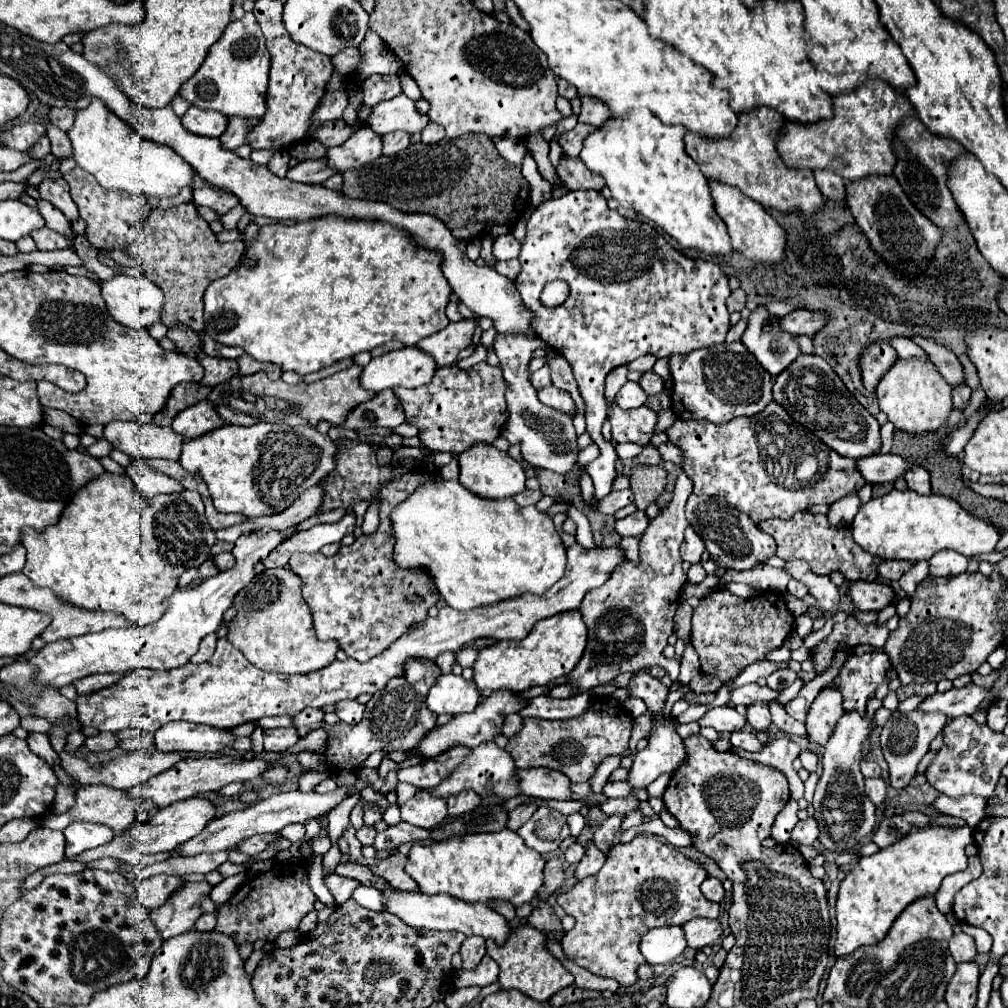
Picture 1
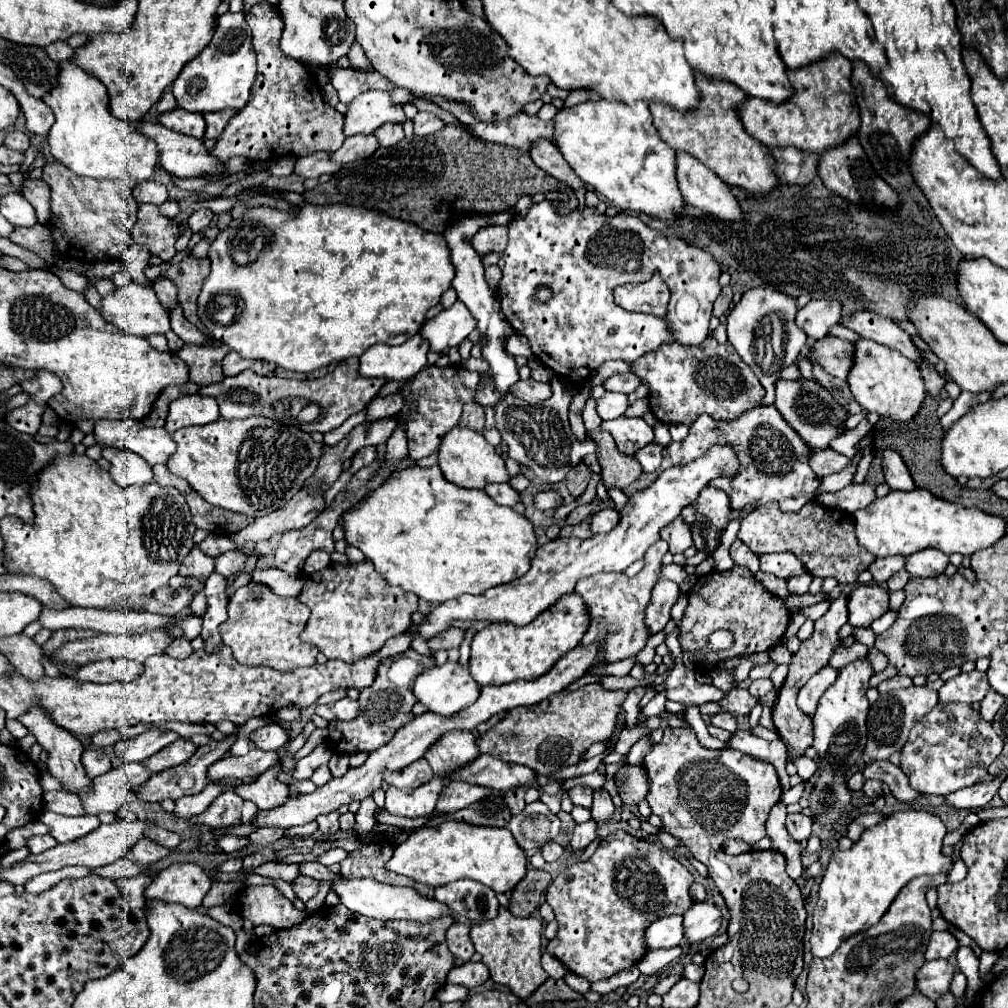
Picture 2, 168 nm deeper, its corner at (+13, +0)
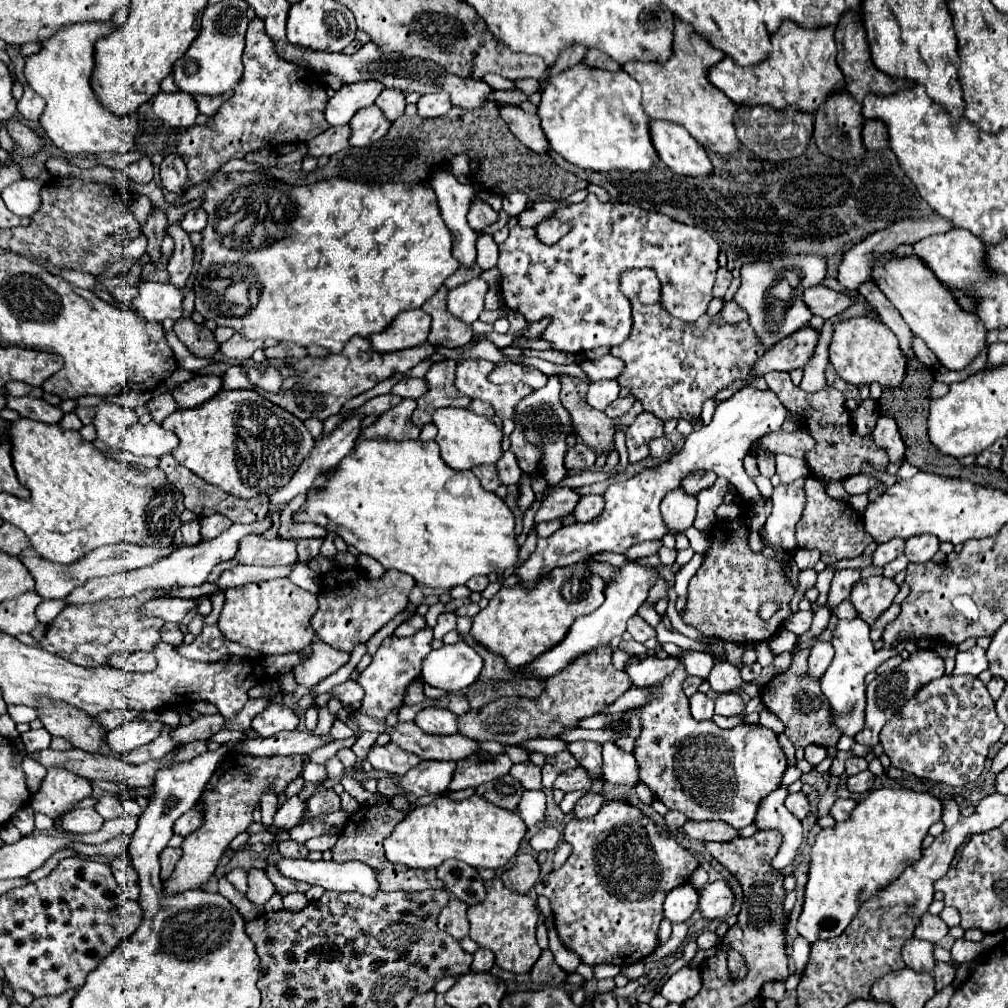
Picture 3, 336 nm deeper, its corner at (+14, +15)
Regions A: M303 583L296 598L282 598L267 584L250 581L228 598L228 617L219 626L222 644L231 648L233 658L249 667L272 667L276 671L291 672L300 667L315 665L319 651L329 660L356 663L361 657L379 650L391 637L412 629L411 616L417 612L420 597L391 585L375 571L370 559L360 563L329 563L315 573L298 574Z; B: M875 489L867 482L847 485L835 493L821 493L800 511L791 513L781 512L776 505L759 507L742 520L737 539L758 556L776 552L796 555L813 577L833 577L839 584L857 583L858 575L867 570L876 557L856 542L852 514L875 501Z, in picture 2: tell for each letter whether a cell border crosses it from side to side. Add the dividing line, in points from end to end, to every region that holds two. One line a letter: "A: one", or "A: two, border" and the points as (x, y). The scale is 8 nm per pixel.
A: two, border (296, 599), (302, 602), (309, 611), (308, 618), (299, 636), (319, 650)
B: two, border (817, 499), (823, 506), (839, 508), (851, 514)

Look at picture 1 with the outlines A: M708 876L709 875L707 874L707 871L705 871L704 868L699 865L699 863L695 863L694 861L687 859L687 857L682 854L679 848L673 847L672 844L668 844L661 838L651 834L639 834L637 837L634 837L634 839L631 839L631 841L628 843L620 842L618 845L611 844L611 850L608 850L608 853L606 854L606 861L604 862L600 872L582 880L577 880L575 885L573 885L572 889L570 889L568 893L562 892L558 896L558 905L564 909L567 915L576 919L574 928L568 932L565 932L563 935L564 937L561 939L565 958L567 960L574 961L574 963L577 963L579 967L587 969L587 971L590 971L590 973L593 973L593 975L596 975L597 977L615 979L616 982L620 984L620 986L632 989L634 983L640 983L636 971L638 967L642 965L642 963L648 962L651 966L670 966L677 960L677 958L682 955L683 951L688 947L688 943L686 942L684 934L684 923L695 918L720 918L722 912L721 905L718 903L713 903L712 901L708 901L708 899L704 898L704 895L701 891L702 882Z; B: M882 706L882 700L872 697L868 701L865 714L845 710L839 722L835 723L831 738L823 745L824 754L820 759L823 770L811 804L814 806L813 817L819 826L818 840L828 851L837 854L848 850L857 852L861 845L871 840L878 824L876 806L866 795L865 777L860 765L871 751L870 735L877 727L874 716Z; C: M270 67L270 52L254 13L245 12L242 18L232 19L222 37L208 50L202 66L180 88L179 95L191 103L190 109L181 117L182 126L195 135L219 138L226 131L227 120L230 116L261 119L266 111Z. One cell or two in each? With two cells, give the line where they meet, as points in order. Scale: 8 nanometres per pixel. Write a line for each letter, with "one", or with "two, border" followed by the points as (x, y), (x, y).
A: two, border (682, 926), (676, 924), (652, 928), (639, 942), (639, 950), (645, 961)
B: one
C: two, border (191, 106), (195, 105), (200, 108), (212, 109), (227, 117)

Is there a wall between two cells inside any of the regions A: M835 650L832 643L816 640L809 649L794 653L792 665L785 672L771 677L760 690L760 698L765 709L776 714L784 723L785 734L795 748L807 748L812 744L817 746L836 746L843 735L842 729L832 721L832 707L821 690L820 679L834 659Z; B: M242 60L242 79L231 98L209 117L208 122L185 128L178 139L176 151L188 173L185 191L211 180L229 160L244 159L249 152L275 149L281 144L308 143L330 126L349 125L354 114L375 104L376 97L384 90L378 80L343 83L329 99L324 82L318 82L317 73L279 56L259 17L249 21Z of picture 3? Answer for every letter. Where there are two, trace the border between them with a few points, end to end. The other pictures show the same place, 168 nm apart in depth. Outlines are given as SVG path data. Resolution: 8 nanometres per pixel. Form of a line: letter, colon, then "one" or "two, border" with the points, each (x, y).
A: two, border (809, 649), (806, 660), (808, 673), (818, 679)
B: two, border (329, 99), (323, 109), (323, 115), (325, 121), (330, 125)

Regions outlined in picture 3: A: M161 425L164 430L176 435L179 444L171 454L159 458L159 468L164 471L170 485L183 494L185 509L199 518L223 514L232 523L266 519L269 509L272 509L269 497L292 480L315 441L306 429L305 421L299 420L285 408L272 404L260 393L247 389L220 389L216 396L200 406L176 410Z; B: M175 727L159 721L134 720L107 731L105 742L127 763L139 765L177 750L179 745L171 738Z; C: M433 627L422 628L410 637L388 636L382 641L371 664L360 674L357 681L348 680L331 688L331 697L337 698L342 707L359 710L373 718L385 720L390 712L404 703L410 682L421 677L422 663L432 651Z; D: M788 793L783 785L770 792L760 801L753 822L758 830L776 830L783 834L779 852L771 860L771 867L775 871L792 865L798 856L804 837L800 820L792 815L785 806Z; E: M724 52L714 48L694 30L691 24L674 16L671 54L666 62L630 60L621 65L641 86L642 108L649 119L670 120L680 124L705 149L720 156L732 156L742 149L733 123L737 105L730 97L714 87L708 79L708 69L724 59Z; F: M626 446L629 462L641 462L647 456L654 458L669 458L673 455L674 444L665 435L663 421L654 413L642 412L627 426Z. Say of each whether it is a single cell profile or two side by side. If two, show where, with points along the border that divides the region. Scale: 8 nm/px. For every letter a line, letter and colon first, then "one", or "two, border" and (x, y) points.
A: two, border (171, 454), (181, 465), (232, 495), (249, 498), (263, 493), (268, 497)
B: two, border (163, 725), (156, 739), (149, 741), (143, 746), (135, 747), (122, 756)
C: two, border (357, 681), (363, 692), (362, 703), (359, 709)
D: one
E: one
F: two, border (664, 435), (653, 439), (648, 444), (649, 455)

